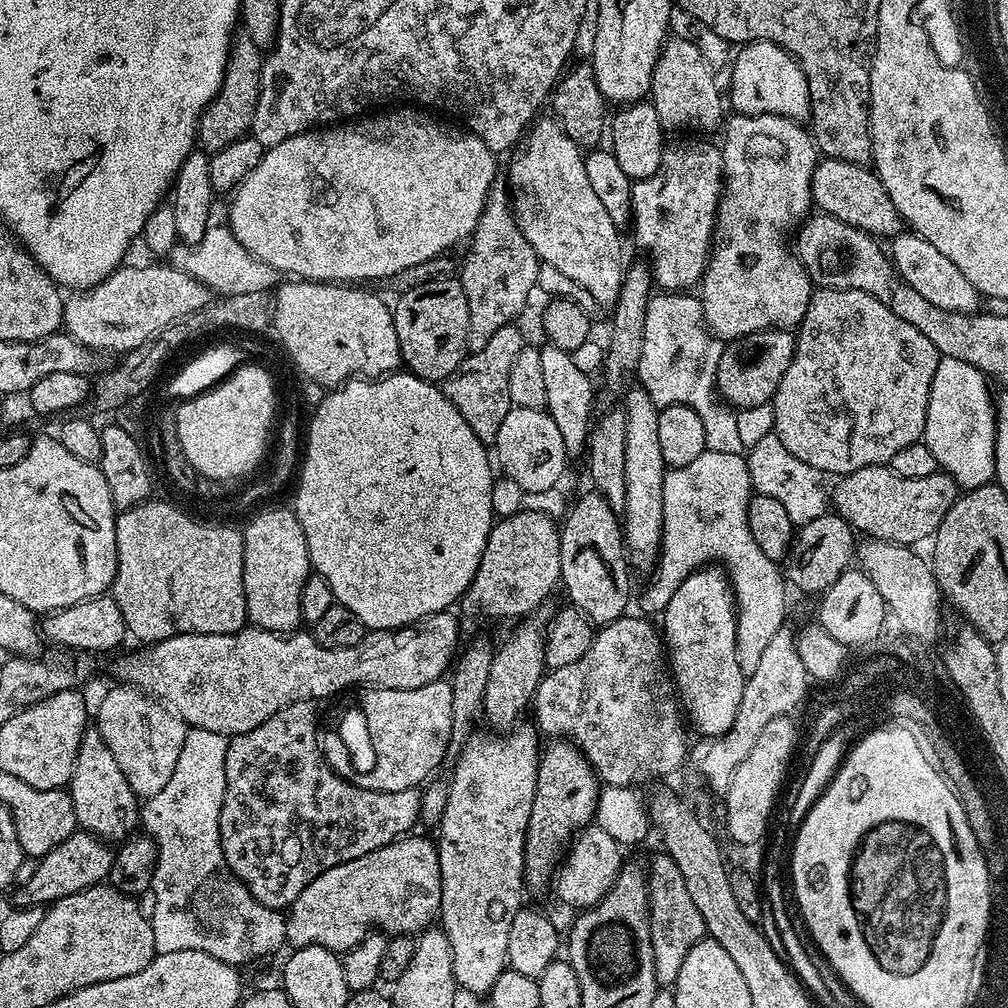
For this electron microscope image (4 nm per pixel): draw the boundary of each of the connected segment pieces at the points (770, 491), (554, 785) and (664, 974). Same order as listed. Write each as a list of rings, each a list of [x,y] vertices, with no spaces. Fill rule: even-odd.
[[[774,432],[764,436],[758,444],[749,447],[746,459],[753,491],[757,495],[777,499],[785,507],[795,527],[799,528],[827,513],[828,492],[825,492],[822,484],[823,475],[812,466],[806,465],[806,462],[795,458]]]
[[[556,738],[550,744],[540,758],[534,806],[524,843],[524,882],[529,889],[544,888],[547,884],[549,887],[553,883],[562,857],[578,830],[593,823],[602,787],[592,764],[574,743]]]
[[[659,854],[646,864],[648,877],[648,913],[650,914],[650,934],[654,946],[654,966],[657,985],[675,985],[678,970],[686,962],[686,954],[697,942],[705,939],[704,919],[698,914],[698,906],[690,899],[686,882],[682,882],[682,873],[667,854]]]

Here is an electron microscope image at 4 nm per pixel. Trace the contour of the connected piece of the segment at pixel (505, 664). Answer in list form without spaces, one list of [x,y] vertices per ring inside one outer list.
[[[538,617],[523,619],[509,642],[502,646],[500,644],[495,649],[486,684],[482,714],[494,727],[500,729],[497,731],[504,732],[511,729],[522,718],[520,717],[522,712],[529,709],[535,690],[546,672],[547,623]]]

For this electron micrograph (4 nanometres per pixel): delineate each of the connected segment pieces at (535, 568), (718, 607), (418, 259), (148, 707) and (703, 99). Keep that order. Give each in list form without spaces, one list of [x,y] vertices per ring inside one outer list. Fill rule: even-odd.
[[[531,506],[513,516],[497,519],[492,525],[482,562],[472,579],[472,585],[464,591],[458,601],[468,616],[518,616],[527,617],[535,613],[536,607],[560,584],[560,530],[557,521],[552,521],[544,512],[535,512]]]
[[[705,566],[699,568],[697,572],[692,572],[680,583],[678,590],[674,590],[670,602],[664,607],[662,619],[664,619],[662,639],[666,645],[666,660],[670,665],[679,703],[687,719],[689,721],[692,719],[692,724],[700,731],[701,737],[726,734],[726,730],[734,726],[734,714],[738,714],[738,702],[742,702],[742,690],[746,679],[738,666],[736,602],[727,575],[716,566]]]
[[[400,106],[397,112],[380,112],[377,116],[364,114],[347,122],[337,122],[331,126],[321,126],[298,134],[294,138],[286,138],[286,142],[278,142],[278,146],[267,149],[258,166],[250,169],[247,176],[236,185],[231,193],[232,201],[228,204],[226,224],[234,238],[250,254],[257,256],[262,262],[277,269],[280,274],[293,272],[296,278],[313,282],[364,282],[360,280],[384,280],[387,276],[396,276],[399,272],[408,272],[427,260],[443,254],[447,248],[455,246],[459,240],[467,241],[478,226],[478,218],[486,206],[488,191],[498,178],[496,172],[497,157],[473,132],[463,127],[455,128],[452,124],[443,124],[435,120],[424,110],[412,106]]]
[[[116,686],[100,700],[100,705],[94,708],[94,726],[102,734],[102,742],[110,746],[110,754],[118,762],[126,782],[130,782],[130,790],[134,790],[137,798],[147,798],[158,794],[162,786],[166,786],[170,774],[174,774],[174,765],[178,762],[178,754],[182,752],[182,742],[186,742],[189,727],[170,708],[164,707],[158,700],[153,700],[145,692],[131,686]]]
[[[673,36],[665,41],[660,50],[651,76],[650,102],[666,130],[690,126],[712,130],[723,121],[722,98],[712,68],[702,51],[699,45]]]

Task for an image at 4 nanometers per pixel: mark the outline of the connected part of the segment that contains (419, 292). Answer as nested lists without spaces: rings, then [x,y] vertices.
[[[459,279],[428,280],[400,296],[392,314],[403,367],[418,378],[442,382],[463,362],[468,351],[470,314]]]

